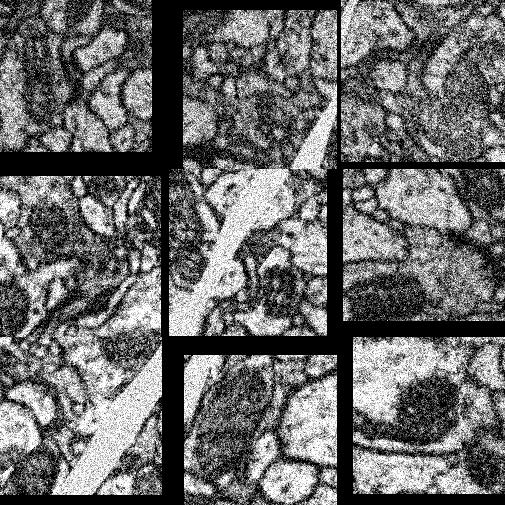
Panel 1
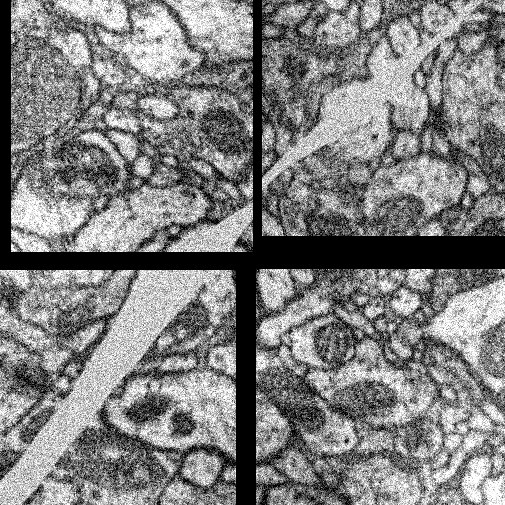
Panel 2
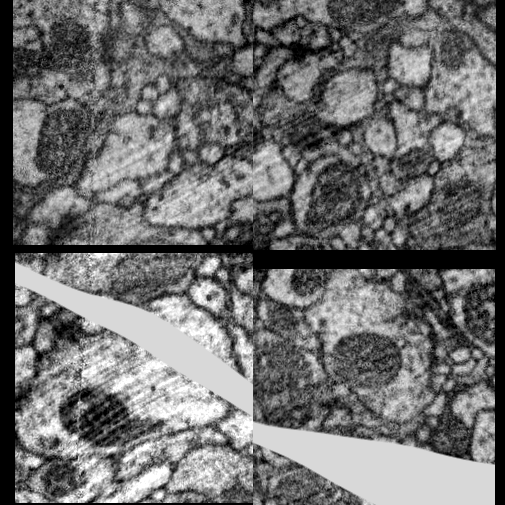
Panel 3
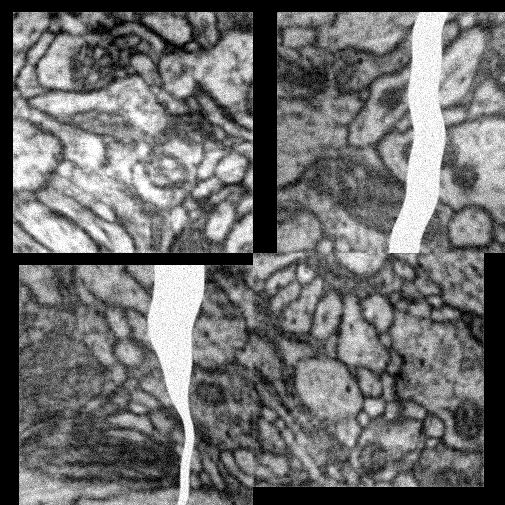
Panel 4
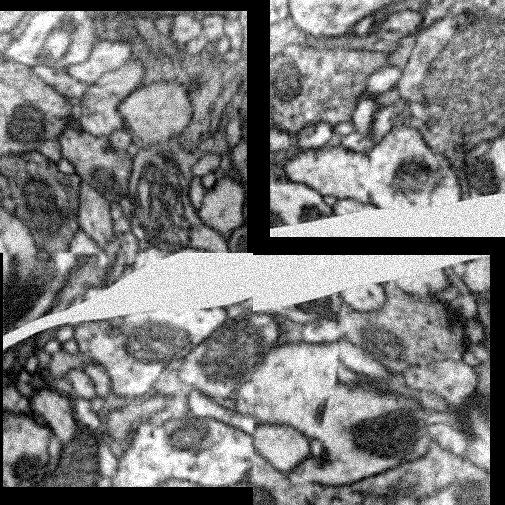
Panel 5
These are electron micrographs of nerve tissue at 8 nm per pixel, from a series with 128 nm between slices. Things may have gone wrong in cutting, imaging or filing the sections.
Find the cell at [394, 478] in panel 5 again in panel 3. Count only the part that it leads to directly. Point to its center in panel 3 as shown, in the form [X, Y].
[173, 448]

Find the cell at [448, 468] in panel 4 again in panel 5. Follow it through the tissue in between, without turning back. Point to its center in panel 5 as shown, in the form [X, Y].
[46, 196]

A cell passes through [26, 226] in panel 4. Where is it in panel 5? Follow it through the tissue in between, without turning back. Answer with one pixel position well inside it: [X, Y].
[210, 452]

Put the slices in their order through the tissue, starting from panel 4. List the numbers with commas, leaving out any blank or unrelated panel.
4, 2, 5, 1, 3

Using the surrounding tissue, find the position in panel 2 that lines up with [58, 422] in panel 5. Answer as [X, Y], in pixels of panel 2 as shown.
[479, 471]

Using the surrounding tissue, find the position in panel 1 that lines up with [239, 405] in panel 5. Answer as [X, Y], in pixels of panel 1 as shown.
[235, 485]

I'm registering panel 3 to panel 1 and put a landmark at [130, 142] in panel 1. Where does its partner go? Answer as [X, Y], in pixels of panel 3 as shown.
[367, 152]

